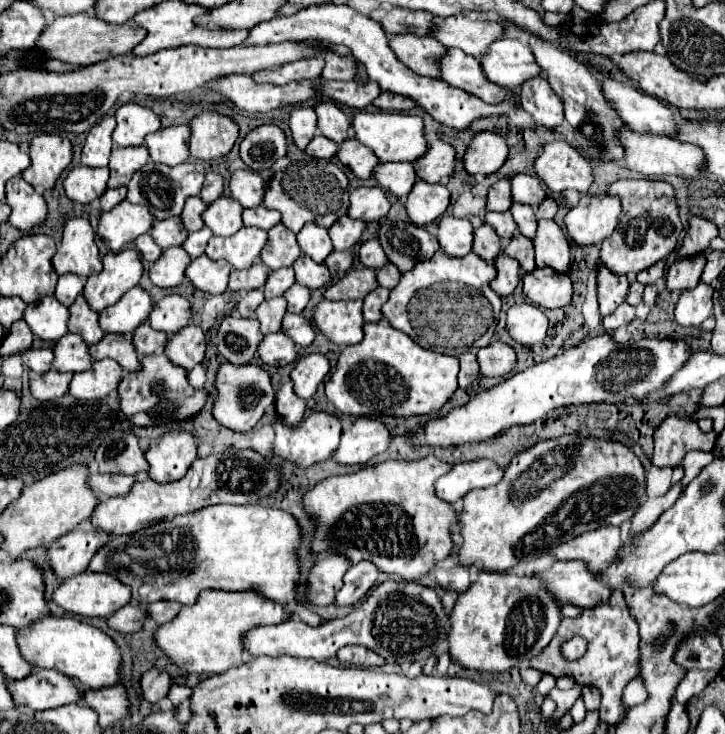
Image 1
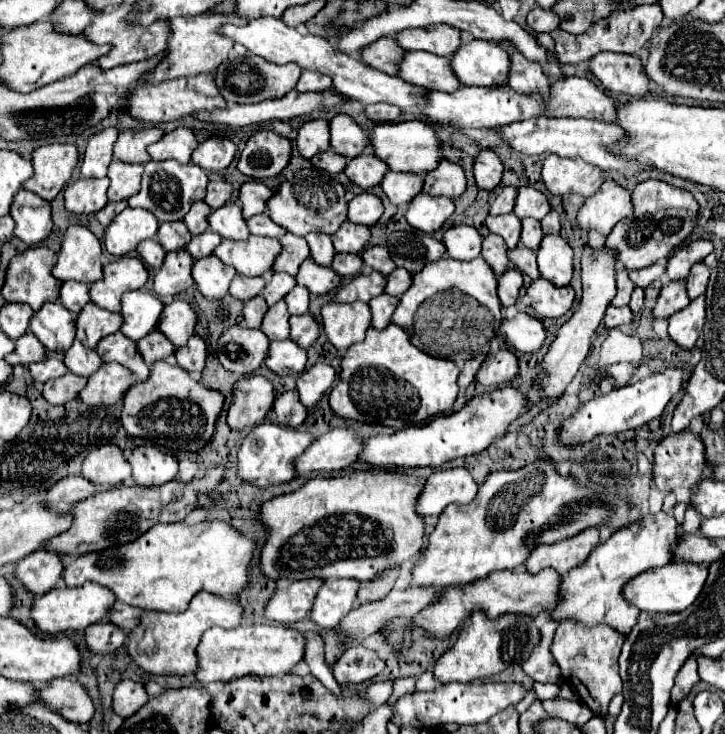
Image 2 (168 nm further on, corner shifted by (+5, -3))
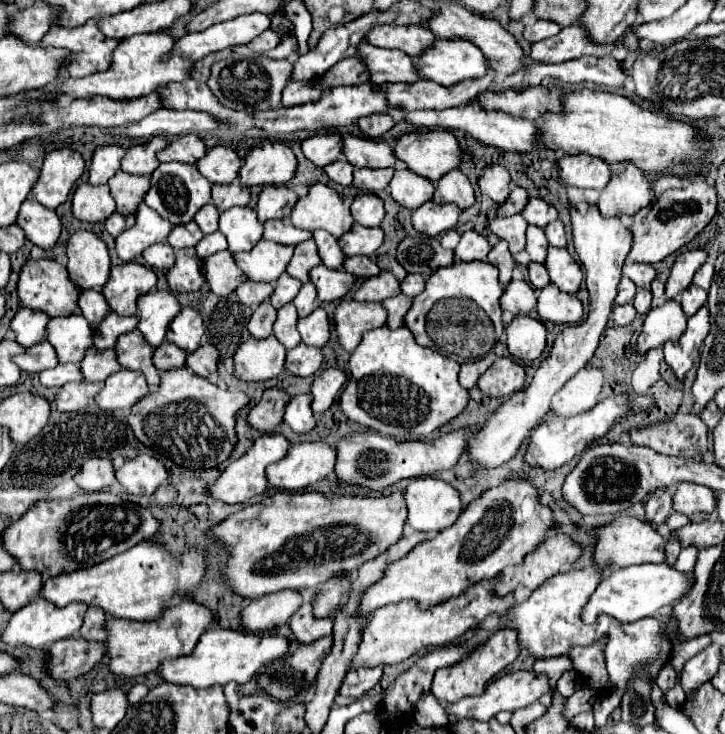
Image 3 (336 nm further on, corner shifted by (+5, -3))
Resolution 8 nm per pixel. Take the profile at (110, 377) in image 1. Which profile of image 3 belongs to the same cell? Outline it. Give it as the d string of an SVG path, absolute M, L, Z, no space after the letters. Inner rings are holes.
M121 369L119 373L113 373L107 377L105 387L101 393L97 393L95 403L103 411L113 409L131 409L135 401L139 401L143 395L147 395L147 381L143 373Z

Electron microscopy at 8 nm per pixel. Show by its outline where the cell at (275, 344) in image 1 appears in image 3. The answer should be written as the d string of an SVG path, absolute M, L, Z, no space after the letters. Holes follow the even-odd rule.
M299 343L295 349L287 351L285 369L291 371L293 375L309 377L309 375L315 375L319 371L321 363L323 363L323 355L317 347L309 347L309 345Z

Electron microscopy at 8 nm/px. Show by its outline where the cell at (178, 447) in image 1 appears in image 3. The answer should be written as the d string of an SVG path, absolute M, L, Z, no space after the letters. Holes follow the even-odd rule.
M139 453L135 459L125 461L123 467L117 469L119 483L123 483L127 491L135 495L139 493L151 495L167 477L169 473L165 465L147 453Z

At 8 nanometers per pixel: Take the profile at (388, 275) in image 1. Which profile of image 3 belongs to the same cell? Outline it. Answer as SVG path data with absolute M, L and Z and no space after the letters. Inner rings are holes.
M407 273L407 277L401 281L401 293L405 293L407 297L419 295L423 287L425 287L425 279L417 273Z

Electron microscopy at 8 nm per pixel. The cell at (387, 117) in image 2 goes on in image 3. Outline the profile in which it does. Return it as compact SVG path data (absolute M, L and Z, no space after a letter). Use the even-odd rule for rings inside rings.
M373 113L371 117L363 117L357 121L357 125L361 127L361 131L367 135L367 137L379 137L383 135L385 131L389 131L393 127L393 119L389 113Z

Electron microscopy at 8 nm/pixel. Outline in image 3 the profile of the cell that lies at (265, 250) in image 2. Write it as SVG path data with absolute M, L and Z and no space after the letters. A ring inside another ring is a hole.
M261 239L251 251L233 253L235 263L251 281L277 281L285 271L289 259L293 255L293 247L279 245L273 241Z

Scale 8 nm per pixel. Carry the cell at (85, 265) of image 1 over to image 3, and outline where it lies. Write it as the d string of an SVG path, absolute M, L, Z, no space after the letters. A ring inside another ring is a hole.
M75 231L67 243L67 271L81 289L101 291L109 279L109 253L105 243L89 231Z

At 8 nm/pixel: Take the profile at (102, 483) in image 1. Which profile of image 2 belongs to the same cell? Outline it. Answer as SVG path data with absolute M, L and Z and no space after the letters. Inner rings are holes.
M65 477L47 489L43 503L53 509L67 509L67 507L83 501L85 497L95 495L95 491L97 491L97 487L83 477Z

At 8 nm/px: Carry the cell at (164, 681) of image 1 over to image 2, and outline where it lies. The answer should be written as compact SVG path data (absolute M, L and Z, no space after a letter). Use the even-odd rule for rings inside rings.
M123 679L115 685L115 691L113 691L113 713L121 717L131 717L131 713L135 713L139 705L145 705L147 699L149 695L143 683Z

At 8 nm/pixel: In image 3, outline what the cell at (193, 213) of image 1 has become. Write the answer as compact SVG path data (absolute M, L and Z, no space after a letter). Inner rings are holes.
M207 203L203 205L203 209L199 209L199 213L195 215L195 223L199 225L199 229L207 235L207 233L213 233L217 231L217 217L219 217L219 211L213 203Z

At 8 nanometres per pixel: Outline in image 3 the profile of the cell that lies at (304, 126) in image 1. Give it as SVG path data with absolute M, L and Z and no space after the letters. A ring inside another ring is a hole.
M331 131L331 133L317 133L307 137L303 143L303 153L305 157L315 163L317 167L325 167L331 161L337 161L343 157L341 153L341 135Z

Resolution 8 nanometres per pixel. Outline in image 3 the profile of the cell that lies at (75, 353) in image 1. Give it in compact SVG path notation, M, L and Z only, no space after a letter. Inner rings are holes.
M87 349L83 361L79 361L79 369L87 381L105 381L111 373L119 371L119 363L113 349L101 353L99 349Z

